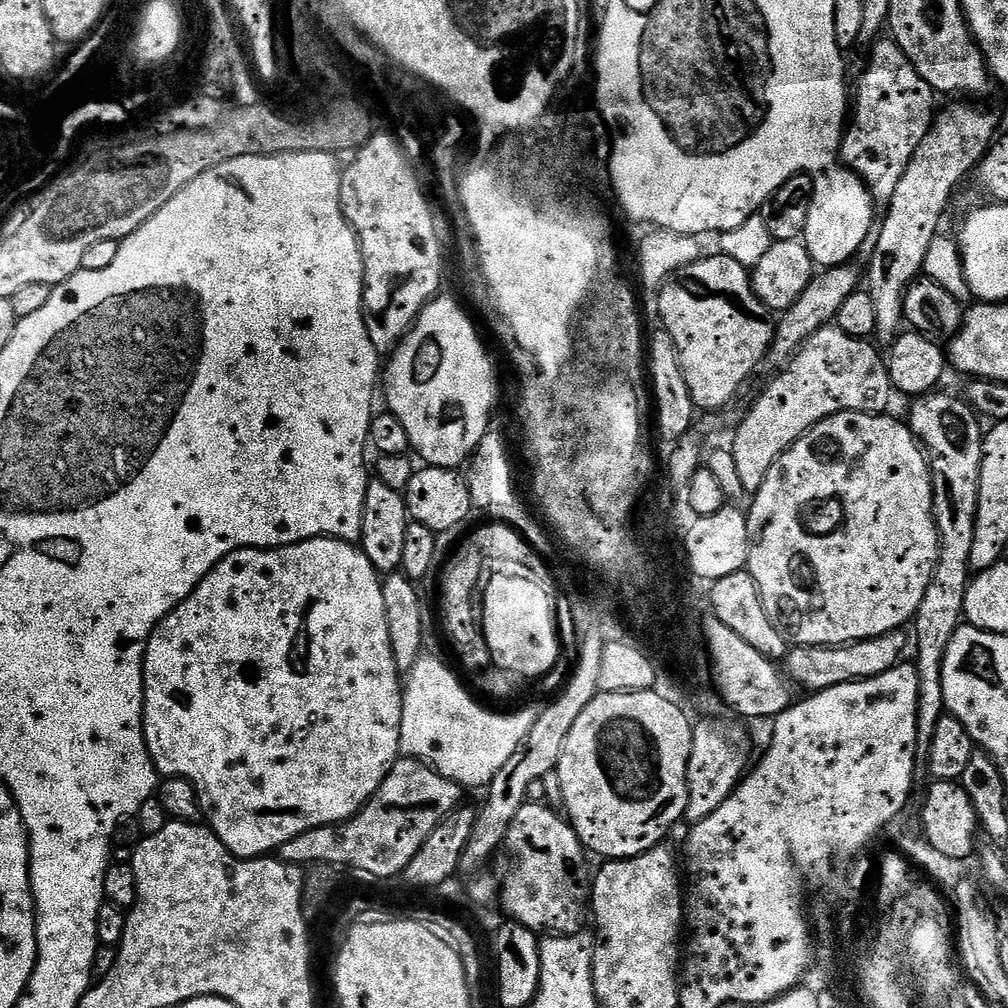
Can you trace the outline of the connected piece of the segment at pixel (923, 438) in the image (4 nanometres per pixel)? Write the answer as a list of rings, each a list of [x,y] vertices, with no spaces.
[[[933,390],[919,397],[906,417],[913,436],[926,449],[928,467],[932,470],[932,513],[940,535],[940,557],[930,586],[926,586],[926,598],[918,606],[914,627],[914,663],[918,674],[918,742],[917,761],[927,761],[930,742],[934,742],[934,730],[946,715],[942,690],[942,666],[946,658],[946,646],[950,638],[962,626],[964,603],[968,581],[973,575],[970,566],[970,550],[974,546],[976,515],[980,501],[980,467],[984,457],[985,429],[980,429],[981,417],[967,399],[951,396],[948,392]]]

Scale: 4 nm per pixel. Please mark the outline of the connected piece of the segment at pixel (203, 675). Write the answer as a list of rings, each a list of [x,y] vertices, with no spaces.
[[[319,536],[313,540],[288,544],[284,548],[240,548],[237,552],[231,552],[229,556],[218,561],[210,570],[210,574],[202,578],[200,585],[152,631],[144,651],[144,737],[157,773],[164,778],[180,776],[196,787],[200,811],[207,827],[212,829],[212,833],[220,839],[222,846],[226,846],[228,852],[231,852],[233,856],[239,856],[242,860],[267,857],[279,850],[286,842],[298,838],[298,834],[306,834],[306,830],[314,830],[327,824],[340,824],[356,815],[364,807],[365,802],[376,793],[378,786],[382,786],[386,774],[390,774],[390,770],[396,765],[400,756],[400,723],[403,705],[402,676],[394,666],[394,654],[390,650],[390,630],[386,626],[386,602],[382,602],[381,573],[376,571],[370,558],[366,558],[363,548],[346,540],[337,540],[334,536]]]

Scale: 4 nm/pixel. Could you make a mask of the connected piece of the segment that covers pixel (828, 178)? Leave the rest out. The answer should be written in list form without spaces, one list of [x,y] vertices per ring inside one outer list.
[[[832,148],[832,160],[828,160],[824,168],[811,168],[807,175],[814,180],[815,190],[802,237],[803,244],[809,250],[815,265],[821,269],[847,265],[852,260],[851,256],[864,243],[869,243],[878,208],[864,181],[840,163],[840,148]]]

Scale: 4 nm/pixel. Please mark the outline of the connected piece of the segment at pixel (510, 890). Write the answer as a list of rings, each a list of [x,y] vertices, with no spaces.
[[[525,802],[515,814],[513,824],[509,828],[506,839],[506,850],[512,855],[512,869],[505,874],[504,880],[502,876],[502,891],[498,896],[499,907],[504,907],[505,917],[511,918],[515,923],[521,924],[523,928],[528,928],[531,932],[537,934],[551,934],[553,936],[575,936],[577,932],[585,927],[584,919],[589,919],[590,916],[590,897],[592,895],[592,880],[590,879],[590,872],[588,876],[588,859],[589,853],[586,851],[583,844],[576,836],[576,832],[572,829],[571,823],[559,811],[556,813],[555,807],[549,806],[547,803],[541,802],[539,804],[529,804]]]

